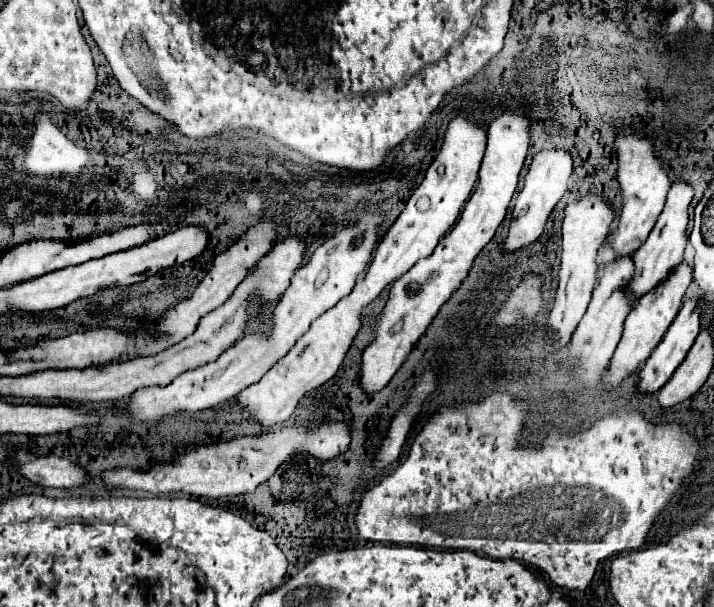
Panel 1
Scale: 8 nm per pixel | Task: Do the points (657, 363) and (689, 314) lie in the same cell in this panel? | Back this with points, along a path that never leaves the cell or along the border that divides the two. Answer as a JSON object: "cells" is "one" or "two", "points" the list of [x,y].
{"cells":"one","points":[[673,337]]}

